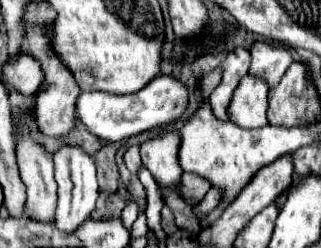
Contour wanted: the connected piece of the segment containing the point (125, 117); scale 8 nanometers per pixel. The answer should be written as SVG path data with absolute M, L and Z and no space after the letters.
M155 77L141 91L131 95L113 95L105 91L87 91L77 97L77 119L101 141L123 141L143 131L165 127L179 119L187 109L187 87L173 77Z

